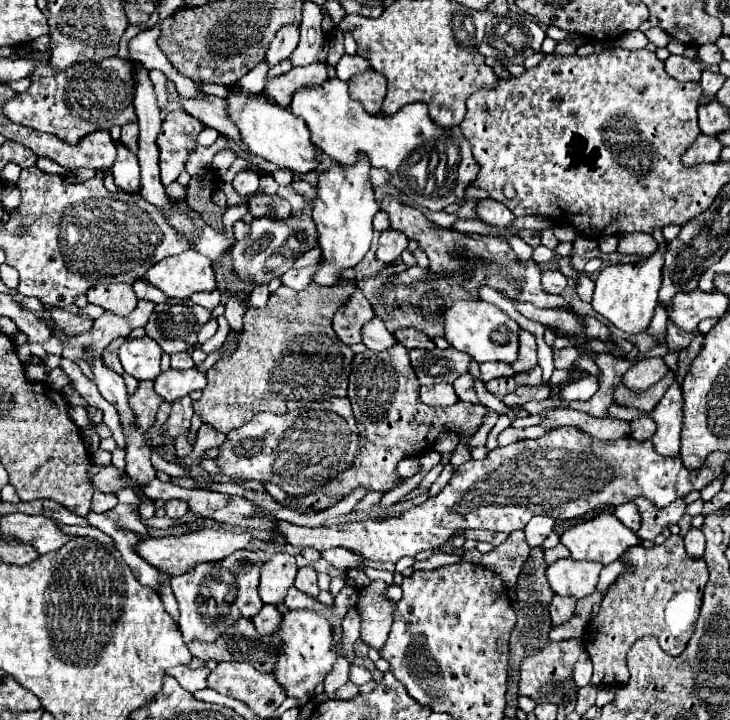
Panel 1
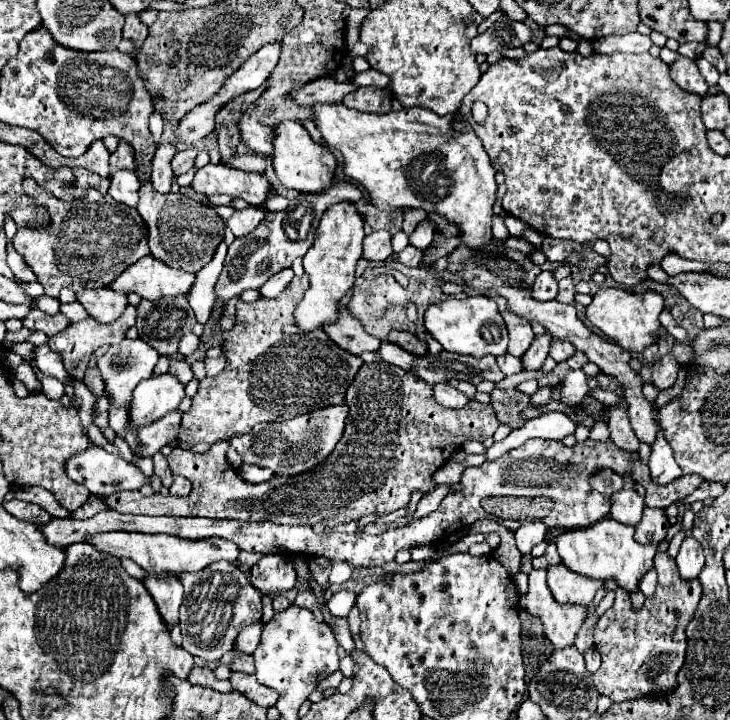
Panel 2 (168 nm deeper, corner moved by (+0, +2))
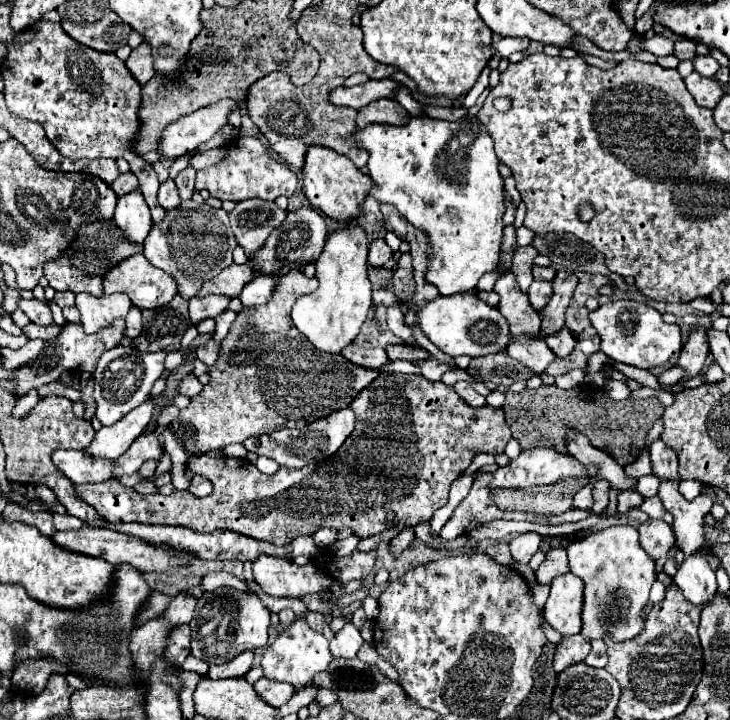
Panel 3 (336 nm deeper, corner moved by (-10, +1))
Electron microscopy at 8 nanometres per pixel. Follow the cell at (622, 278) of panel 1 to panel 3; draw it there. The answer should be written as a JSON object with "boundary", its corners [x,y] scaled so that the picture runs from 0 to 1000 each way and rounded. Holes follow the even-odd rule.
{"boundary":[[[842,417],[807,433],[807,444],[823,467],[823,489],[829,489],[837,500],[873,511],[927,506],[936,483],[933,456],[927,450],[908,447],[908,436],[903,431],[870,417]]]}

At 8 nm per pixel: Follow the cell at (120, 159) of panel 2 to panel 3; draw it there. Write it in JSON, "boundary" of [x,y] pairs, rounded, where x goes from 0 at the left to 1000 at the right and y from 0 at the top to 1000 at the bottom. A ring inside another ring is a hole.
{"boundary":[[[179,239],[163,242],[163,247],[152,256],[152,261],[158,264],[160,272],[168,272],[168,269],[185,264],[185,258],[188,258],[188,247],[185,247],[185,242],[179,242]]]}

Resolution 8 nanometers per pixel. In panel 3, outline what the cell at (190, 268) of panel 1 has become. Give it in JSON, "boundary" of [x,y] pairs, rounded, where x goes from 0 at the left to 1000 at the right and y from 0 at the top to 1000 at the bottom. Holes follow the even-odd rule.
{"boundary":[[[185,353],[149,375],[141,386],[141,403],[144,408],[174,408],[193,431],[218,428],[242,411],[240,386],[210,369],[193,353]]]}

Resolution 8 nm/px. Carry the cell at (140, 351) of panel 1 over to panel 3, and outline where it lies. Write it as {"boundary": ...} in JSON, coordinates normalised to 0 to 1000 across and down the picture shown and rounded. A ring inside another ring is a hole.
{"boundary":[[[160,481],[138,492],[133,514],[127,519],[130,525],[130,558],[133,558],[133,583],[141,592],[152,592],[160,583],[166,583],[177,569],[190,564],[201,556],[212,528],[223,519],[226,508],[226,489],[193,489],[182,481]]]}

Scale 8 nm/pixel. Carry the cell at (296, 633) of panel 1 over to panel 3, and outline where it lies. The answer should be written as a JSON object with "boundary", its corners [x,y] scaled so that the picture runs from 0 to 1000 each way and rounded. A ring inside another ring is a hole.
{"boundary":[[[404,861],[390,878],[379,883],[374,894],[366,897],[360,914],[358,914],[358,928],[363,933],[363,942],[379,944],[379,947],[396,947],[404,958],[412,958],[423,953],[432,942],[432,936],[440,936],[448,931],[448,925],[456,919],[456,908],[451,903],[451,889],[421,869],[421,861]]]}

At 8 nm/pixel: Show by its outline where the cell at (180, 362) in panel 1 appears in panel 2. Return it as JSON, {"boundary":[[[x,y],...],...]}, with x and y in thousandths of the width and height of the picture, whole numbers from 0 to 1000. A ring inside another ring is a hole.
{"boundary":[[[237,499],[237,501],[234,501],[234,507],[232,507],[232,521],[242,524],[251,535],[256,535],[256,532],[264,526],[262,510],[259,510],[253,501],[248,501],[248,499]]]}

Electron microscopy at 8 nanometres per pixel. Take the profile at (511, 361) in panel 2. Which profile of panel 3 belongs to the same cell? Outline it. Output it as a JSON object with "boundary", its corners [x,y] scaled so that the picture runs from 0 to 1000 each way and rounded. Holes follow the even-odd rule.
{"boundary":[[[741,469],[727,475],[700,475],[692,489],[700,497],[716,503],[733,519],[741,519],[760,500],[760,492],[755,492],[755,483],[749,483]]]}

